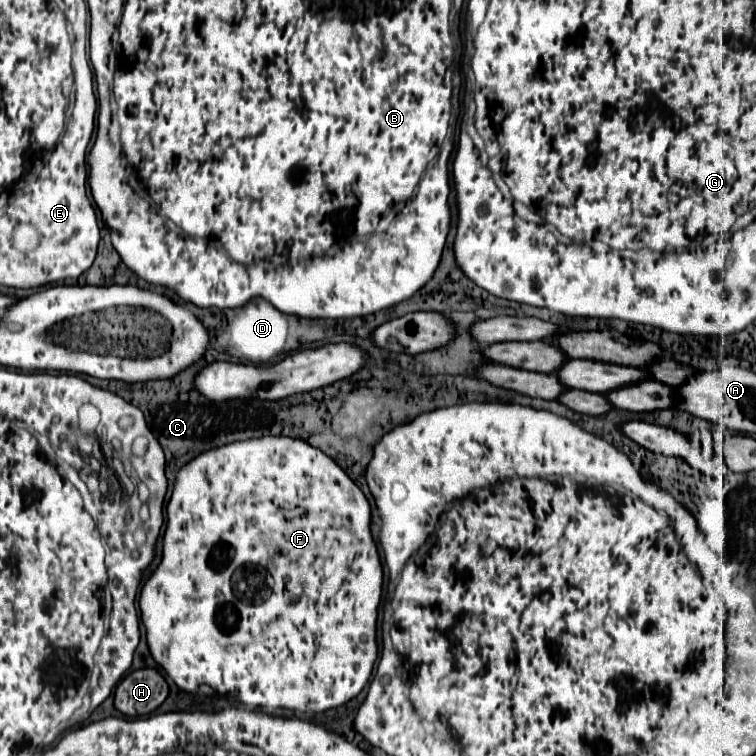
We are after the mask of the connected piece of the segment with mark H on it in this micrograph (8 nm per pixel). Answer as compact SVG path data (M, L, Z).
M157 669L131 671L115 691L115 707L129 717L153 713L167 697L169 687Z

